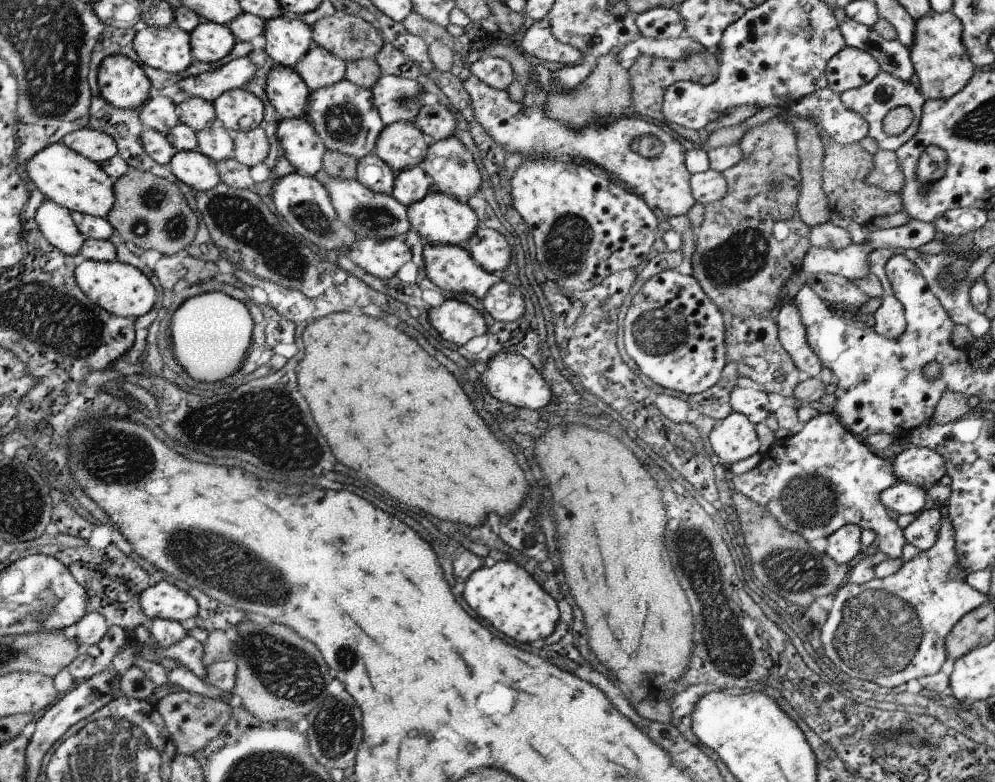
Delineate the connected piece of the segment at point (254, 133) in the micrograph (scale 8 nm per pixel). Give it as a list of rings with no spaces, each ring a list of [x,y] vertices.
[[[257,126],[248,132],[234,132],[233,139],[232,157],[250,168],[266,160],[270,152],[270,143],[263,126]]]

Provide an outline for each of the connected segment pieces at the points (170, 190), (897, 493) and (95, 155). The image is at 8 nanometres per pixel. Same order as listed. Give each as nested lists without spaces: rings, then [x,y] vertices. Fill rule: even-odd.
[[[129,167],[129,171],[114,184],[115,202],[107,219],[118,230],[122,241],[134,242],[144,250],[154,249],[170,256],[192,244],[198,220],[186,204],[186,197],[176,183],[156,176],[155,173]]]
[[[898,481],[883,490],[879,499],[886,510],[894,510],[900,515],[917,515],[931,504],[924,488],[904,481]]]
[[[91,128],[71,132],[60,142],[99,165],[110,161],[119,152],[118,142],[113,137]]]

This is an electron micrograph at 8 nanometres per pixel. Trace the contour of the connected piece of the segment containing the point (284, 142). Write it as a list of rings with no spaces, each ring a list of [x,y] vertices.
[[[307,116],[282,119],[276,132],[283,154],[296,171],[317,176],[322,172],[327,145]]]

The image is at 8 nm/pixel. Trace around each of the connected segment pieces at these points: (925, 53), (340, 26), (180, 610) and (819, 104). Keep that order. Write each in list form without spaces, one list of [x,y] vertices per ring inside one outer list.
[[[930,10],[915,21],[913,45],[909,50],[913,67],[920,80],[920,92],[928,99],[954,96],[974,73],[969,52],[963,41],[964,27],[961,20],[950,10],[943,13]]]
[[[337,13],[316,21],[311,28],[314,30],[314,45],[328,49],[328,52],[344,61],[375,58],[385,43],[377,25],[358,16]]]
[[[161,581],[144,589],[139,605],[149,619],[168,619],[184,622],[199,614],[199,603],[195,597],[178,587]]]
[[[826,87],[796,101],[789,111],[814,121],[830,138],[843,145],[859,143],[869,134],[869,124],[843,105],[841,96]]]

